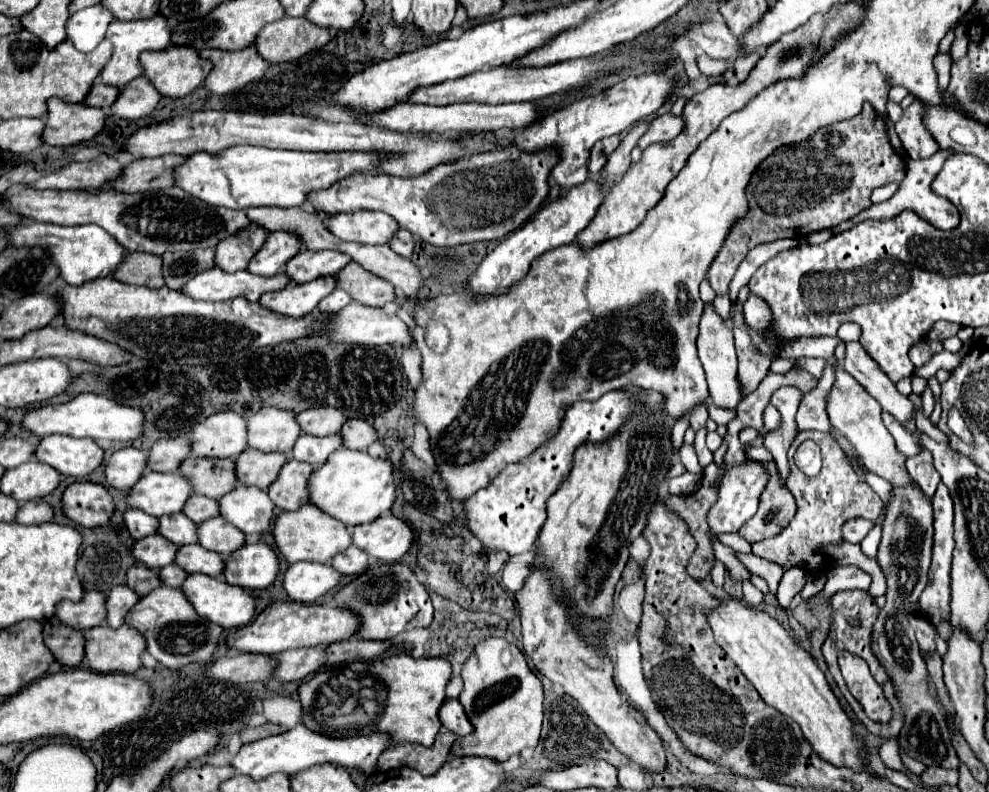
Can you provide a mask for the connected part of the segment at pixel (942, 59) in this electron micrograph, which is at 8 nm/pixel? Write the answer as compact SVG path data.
M950 51L946 53L938 53L934 57L934 69L938 73L938 89L940 93L948 87L948 81L950 81L950 65L952 65L952 55Z

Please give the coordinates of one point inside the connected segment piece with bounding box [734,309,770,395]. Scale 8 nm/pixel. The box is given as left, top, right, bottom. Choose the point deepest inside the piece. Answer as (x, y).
(752, 367)

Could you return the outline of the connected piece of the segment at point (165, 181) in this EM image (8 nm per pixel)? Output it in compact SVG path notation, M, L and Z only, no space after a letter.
M162 155L154 159L138 159L126 165L120 179L112 183L114 189L124 193L138 193L148 189L166 189L174 185L174 169L184 163L184 155Z

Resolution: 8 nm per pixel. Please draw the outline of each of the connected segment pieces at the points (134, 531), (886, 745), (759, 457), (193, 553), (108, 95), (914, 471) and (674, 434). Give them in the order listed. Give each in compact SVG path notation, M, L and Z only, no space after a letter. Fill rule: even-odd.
M126 509L124 525L126 525L130 537L142 539L142 537L148 537L148 535L156 533L158 519L150 517L150 515L146 515L144 511L138 511L138 509Z
M886 739L880 749L878 749L878 755L882 759L882 763L890 769L896 769L900 771L902 769L902 761L900 761L900 753L898 753L898 743L896 739Z
M752 445L748 451L744 451L750 459L754 461L772 461L772 455L770 451L766 451L762 445Z
M182 545L174 557L176 565L182 565L186 573L204 573L210 577L218 577L224 569L224 557L202 549L200 545Z
M96 81L88 93L88 97L84 99L86 105L92 105L92 107L100 107L100 109L106 109L114 103L118 95L118 89L116 87L110 87L110 85L104 85L100 81Z
M922 449L920 455L906 461L906 467L908 467L910 477L924 489L924 495L932 497L940 483L940 475L936 473L936 469L932 465L932 455Z
M689 414L680 419L675 420L675 424L671 431L671 442L675 450L675 453L678 453L679 448L683 444L684 434L688 426L689 426Z

